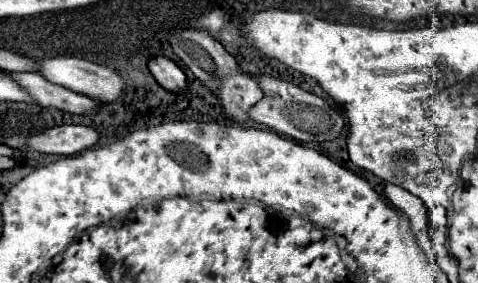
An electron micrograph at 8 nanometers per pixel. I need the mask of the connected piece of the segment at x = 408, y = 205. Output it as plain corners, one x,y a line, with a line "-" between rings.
386,185
384,197
386,197
386,201
394,209
400,209
402,213
408,215
410,227
412,227
412,231
416,235
418,245
422,247
422,251
426,253
426,257
432,259
434,257
434,251
432,251
430,237
428,237
428,217
426,217
424,203
418,197
414,197
412,193
402,191
402,187
396,187
396,185

